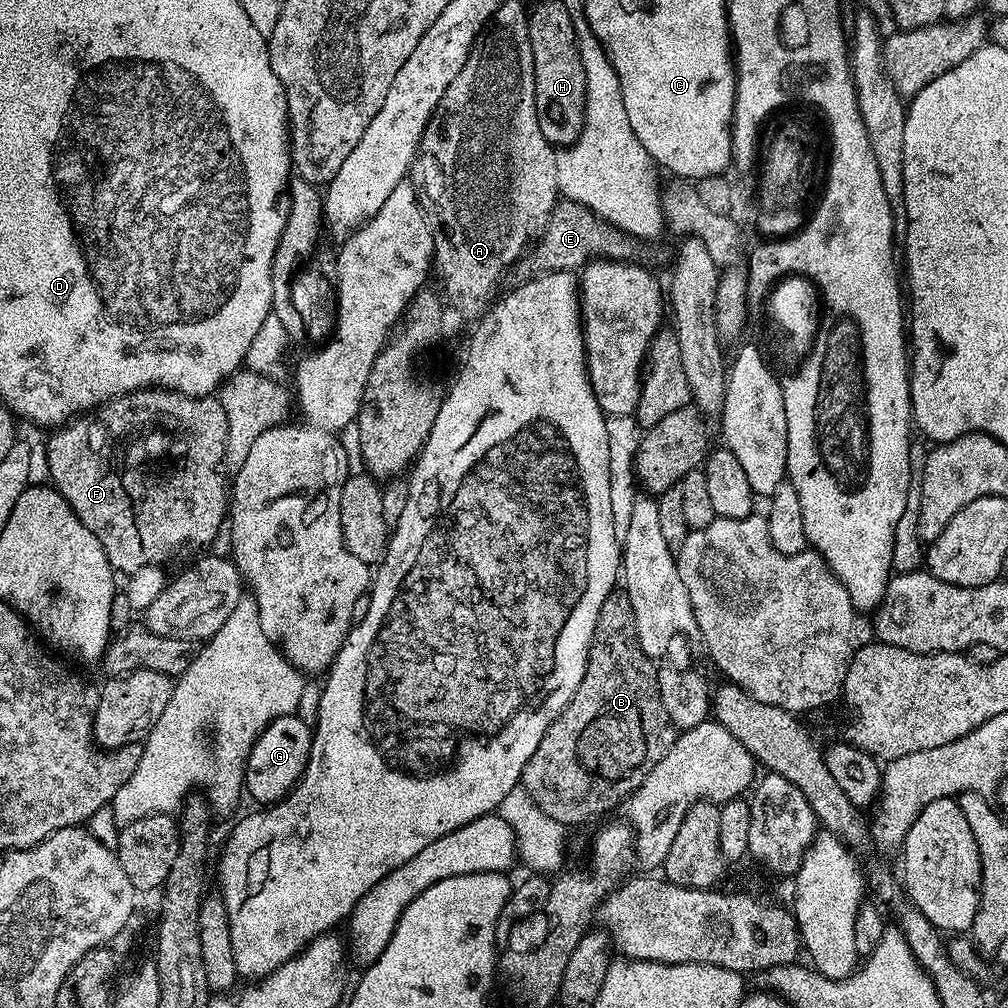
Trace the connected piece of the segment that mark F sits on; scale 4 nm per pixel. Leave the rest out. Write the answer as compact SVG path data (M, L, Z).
M140 388L137 392L118 396L100 405L91 418L76 418L57 428L60 429L46 440L51 487L60 492L62 498L66 498L66 502L72 507L82 526L86 526L86 530L90 530L94 538L102 542L106 550L106 558L117 573L124 571L127 573L128 563L131 560L133 560L131 567L138 569L145 564L165 562L164 560L170 559L175 552L180 552L183 548L207 549L218 534L219 528L226 524L226 517L230 512L230 484L227 479L224 481L223 472L226 468L224 451L227 440L227 420L226 412L220 405L219 399L212 396L187 396L181 392L172 392L169 388Z

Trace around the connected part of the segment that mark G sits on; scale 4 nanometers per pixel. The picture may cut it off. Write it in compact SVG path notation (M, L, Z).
M300 714L279 716L254 742L244 767L243 787L257 800L257 805L271 806L295 788L308 765L313 729Z

